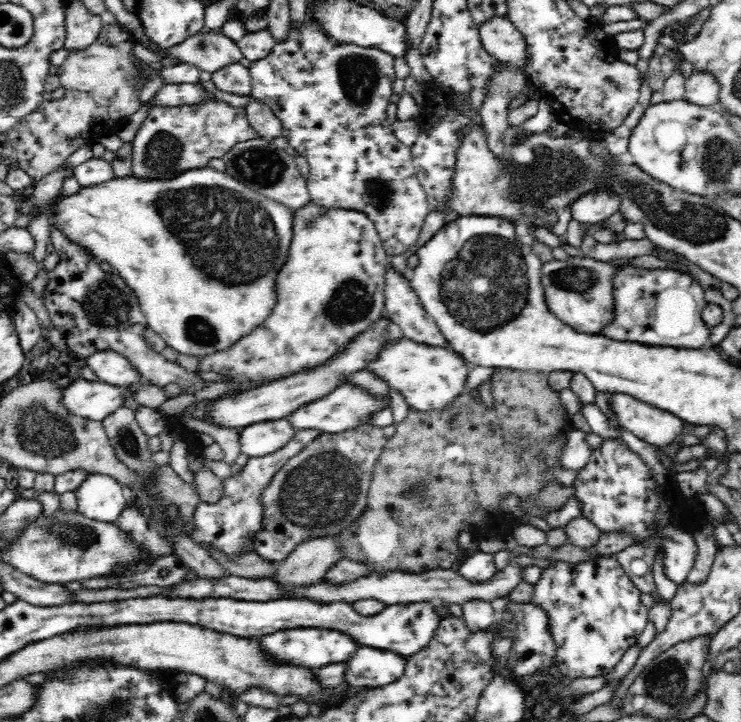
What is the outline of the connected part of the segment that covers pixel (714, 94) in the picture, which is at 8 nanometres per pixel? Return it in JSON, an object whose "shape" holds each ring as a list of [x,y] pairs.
{"shape":[[[693,69],[685,80],[685,89],[684,99],[696,105],[715,106],[720,98],[720,81],[712,71]]]}

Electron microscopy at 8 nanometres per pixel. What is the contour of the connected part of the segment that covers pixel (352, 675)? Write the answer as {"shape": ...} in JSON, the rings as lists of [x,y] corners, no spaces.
{"shape":[[[360,646],[347,664],[345,684],[375,689],[400,680],[406,669],[407,657],[388,649]]]}

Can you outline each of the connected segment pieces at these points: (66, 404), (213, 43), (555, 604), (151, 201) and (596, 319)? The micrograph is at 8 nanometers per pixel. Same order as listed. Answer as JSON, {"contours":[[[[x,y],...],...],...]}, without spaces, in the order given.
{"contours":[[[[76,380],[62,390],[60,405],[66,409],[68,415],[102,422],[122,407],[125,393],[131,397],[143,383],[130,389],[122,389],[108,383]]],[[[217,32],[193,35],[179,46],[168,50],[166,56],[178,57],[181,63],[190,63],[200,71],[210,73],[232,63],[239,63],[243,57],[232,40]]],[[[616,555],[611,559],[594,559],[578,564],[555,561],[551,567],[544,568],[544,576],[534,584],[534,597],[531,602],[538,603],[548,613],[548,625],[557,644],[555,664],[568,680],[587,676],[608,674],[621,660],[622,655],[638,642],[638,635],[646,626],[648,607],[640,603],[642,592],[634,586],[624,572]]],[[[210,167],[193,168],[176,175],[176,178],[167,180],[142,180],[135,176],[124,178],[112,178],[108,182],[100,182],[96,186],[81,186],[74,194],[56,194],[47,202],[52,215],[53,228],[61,232],[68,240],[86,248],[86,252],[98,263],[110,264],[117,276],[136,295],[140,308],[145,316],[145,321],[154,332],[160,334],[168,346],[182,354],[192,356],[204,356],[226,350],[231,344],[239,340],[241,336],[248,334],[255,326],[258,326],[272,310],[275,301],[274,277],[276,270],[284,264],[284,258],[288,256],[288,247],[292,236],[292,210],[258,192],[251,186],[242,185],[236,181],[227,171],[220,172]]],[[[571,256],[568,261],[553,259],[542,265],[540,282],[547,309],[560,321],[586,334],[597,334],[612,318],[611,274],[619,267],[593,258]]]]}

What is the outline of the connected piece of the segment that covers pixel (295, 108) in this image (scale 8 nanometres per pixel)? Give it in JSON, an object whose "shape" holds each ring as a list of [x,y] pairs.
{"shape":[[[306,21],[302,30],[291,30],[289,38],[283,44],[275,44],[272,53],[268,54],[262,60],[250,62],[249,73],[251,76],[251,94],[250,96],[260,101],[282,121],[282,136],[289,142],[294,150],[297,150],[299,156],[304,156],[309,166],[309,176],[307,179],[307,188],[311,203],[323,207],[324,209],[352,209],[366,213],[375,224],[377,233],[382,242],[382,247],[390,257],[406,254],[420,238],[421,228],[426,215],[431,211],[430,202],[426,196],[426,191],[421,186],[417,178],[416,169],[413,167],[413,158],[411,149],[405,147],[394,135],[391,129],[390,120],[386,115],[386,106],[390,103],[393,96],[392,81],[396,78],[394,74],[395,57],[382,53],[376,49],[364,49],[354,45],[334,45],[330,39],[322,35],[321,30],[310,21]]]}

